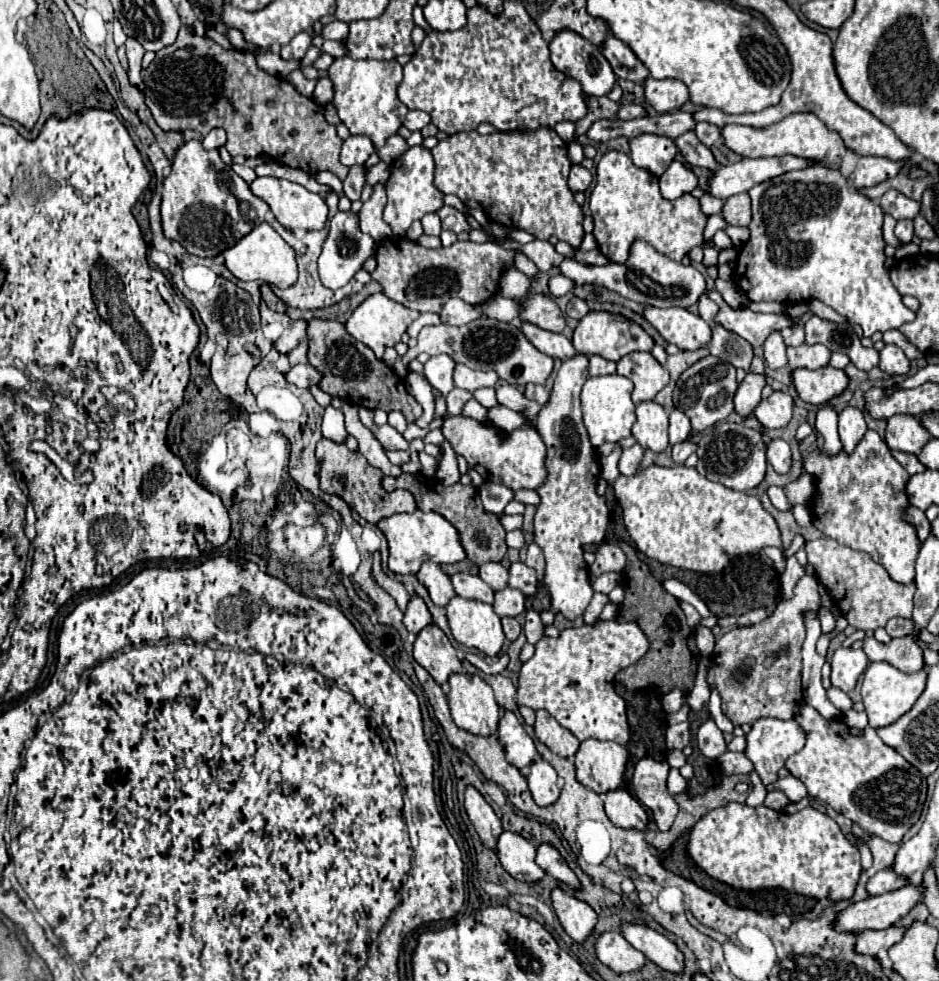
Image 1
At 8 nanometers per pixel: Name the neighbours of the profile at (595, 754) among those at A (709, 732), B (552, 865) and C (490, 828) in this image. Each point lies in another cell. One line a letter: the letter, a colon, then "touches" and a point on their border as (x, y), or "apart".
A: apart
B: apart
C: apart

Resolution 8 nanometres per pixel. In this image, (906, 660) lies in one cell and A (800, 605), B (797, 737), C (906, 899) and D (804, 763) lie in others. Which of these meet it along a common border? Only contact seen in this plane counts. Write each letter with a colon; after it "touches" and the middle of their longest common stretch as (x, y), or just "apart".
A: apart
B: apart
C: apart
D: apart

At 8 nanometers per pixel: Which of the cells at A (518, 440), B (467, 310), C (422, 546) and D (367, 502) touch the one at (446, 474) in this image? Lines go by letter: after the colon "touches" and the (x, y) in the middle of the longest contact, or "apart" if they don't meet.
A: touches (450, 446)
B: apart
C: apart
D: apart

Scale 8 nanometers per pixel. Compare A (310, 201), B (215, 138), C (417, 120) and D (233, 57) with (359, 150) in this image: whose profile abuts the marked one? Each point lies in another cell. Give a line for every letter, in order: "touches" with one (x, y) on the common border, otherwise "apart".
A: apart
B: apart
C: apart
D: touches (339, 156)

